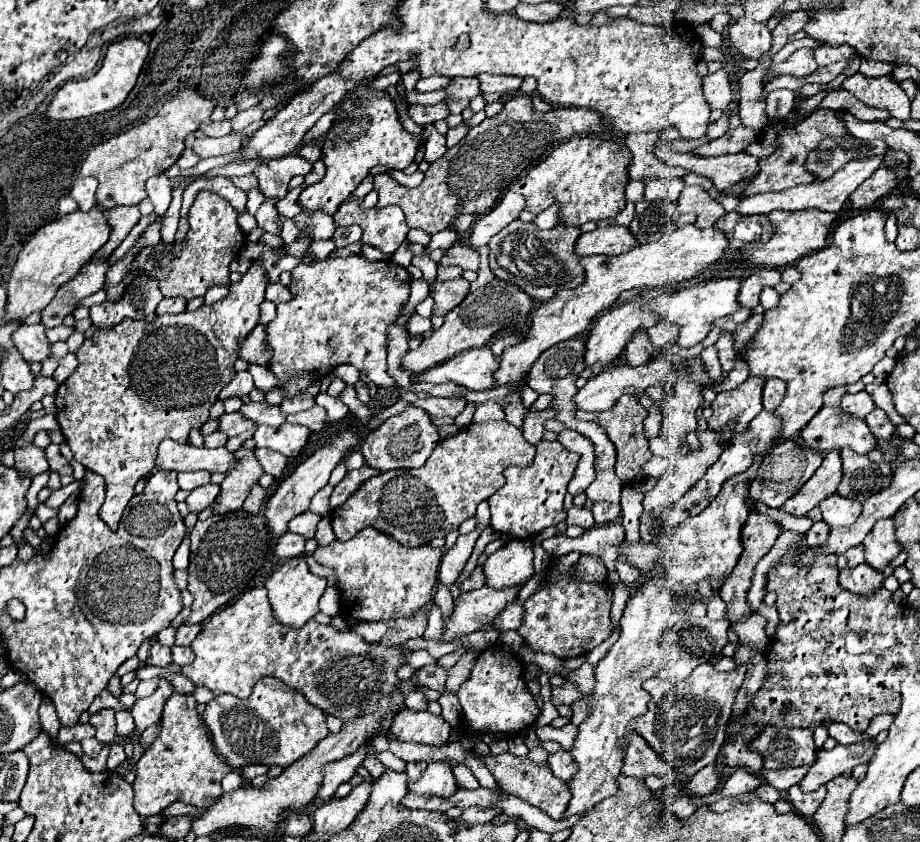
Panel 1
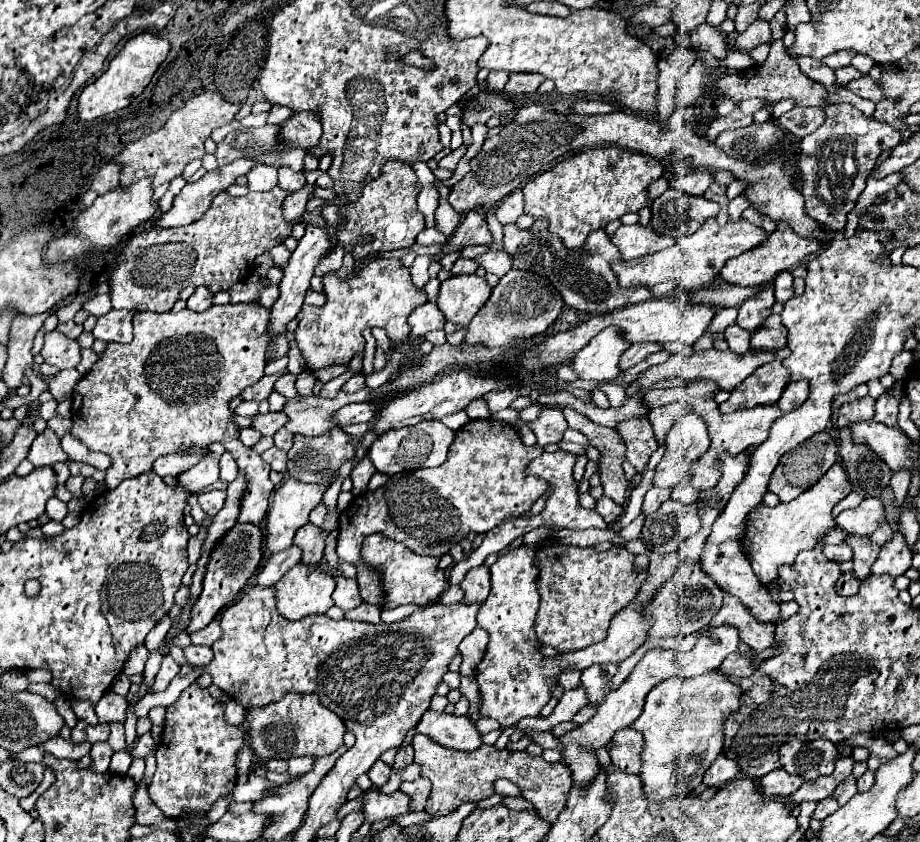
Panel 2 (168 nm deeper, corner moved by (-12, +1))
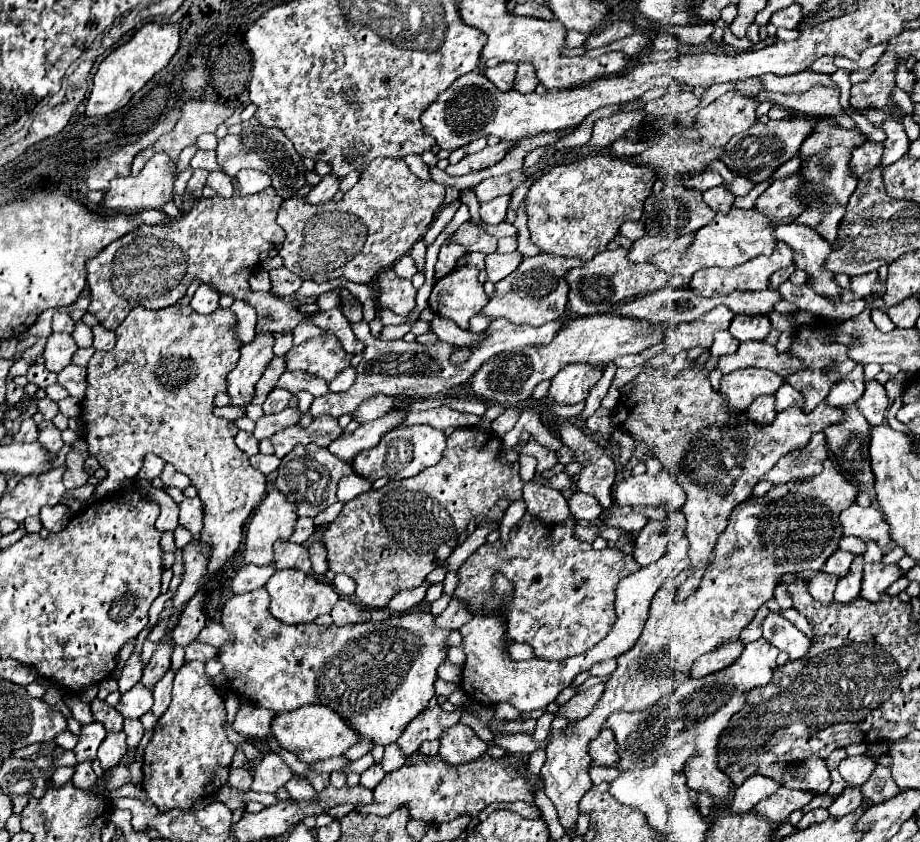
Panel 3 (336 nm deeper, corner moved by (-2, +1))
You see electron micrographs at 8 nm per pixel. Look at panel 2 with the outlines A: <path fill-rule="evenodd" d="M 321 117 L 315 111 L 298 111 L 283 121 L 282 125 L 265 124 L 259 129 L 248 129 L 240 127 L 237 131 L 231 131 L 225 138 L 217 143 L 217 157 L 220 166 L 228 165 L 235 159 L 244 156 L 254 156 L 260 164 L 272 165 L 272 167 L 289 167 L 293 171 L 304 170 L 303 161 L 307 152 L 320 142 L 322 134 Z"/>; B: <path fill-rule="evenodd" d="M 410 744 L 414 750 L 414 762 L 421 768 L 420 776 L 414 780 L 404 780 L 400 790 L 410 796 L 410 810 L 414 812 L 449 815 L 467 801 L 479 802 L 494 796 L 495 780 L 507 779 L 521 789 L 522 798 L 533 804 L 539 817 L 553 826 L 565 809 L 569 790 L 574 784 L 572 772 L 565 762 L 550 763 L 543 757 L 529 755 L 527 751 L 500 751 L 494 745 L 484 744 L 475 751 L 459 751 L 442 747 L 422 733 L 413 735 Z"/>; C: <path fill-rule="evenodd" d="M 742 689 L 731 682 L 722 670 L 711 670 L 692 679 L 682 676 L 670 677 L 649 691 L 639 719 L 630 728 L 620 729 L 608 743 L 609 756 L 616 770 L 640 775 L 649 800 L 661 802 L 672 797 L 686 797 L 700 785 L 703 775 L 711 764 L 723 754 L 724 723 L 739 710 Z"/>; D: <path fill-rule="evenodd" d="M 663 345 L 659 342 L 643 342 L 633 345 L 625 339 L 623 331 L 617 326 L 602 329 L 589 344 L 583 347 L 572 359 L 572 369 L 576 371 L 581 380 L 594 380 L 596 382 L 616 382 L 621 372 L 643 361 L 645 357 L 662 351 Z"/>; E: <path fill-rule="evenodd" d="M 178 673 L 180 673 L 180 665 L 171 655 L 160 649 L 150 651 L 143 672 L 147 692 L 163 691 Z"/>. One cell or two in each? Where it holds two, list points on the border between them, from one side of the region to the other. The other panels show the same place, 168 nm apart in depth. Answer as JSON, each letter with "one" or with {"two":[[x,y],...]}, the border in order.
{"A":{"two":[[280,126],[275,136],[277,139],[276,144],[284,149],[299,147],[306,152]]},"B":{"two":[[420,776],[425,776],[431,783],[424,810]]},"C":{"two":[[630,727],[636,729],[644,739],[640,774]]},"D":{"two":[[632,344],[619,358],[619,369],[621,371]]},"E":{"two":[[165,652],[159,669],[154,676],[151,685],[152,691]]}}

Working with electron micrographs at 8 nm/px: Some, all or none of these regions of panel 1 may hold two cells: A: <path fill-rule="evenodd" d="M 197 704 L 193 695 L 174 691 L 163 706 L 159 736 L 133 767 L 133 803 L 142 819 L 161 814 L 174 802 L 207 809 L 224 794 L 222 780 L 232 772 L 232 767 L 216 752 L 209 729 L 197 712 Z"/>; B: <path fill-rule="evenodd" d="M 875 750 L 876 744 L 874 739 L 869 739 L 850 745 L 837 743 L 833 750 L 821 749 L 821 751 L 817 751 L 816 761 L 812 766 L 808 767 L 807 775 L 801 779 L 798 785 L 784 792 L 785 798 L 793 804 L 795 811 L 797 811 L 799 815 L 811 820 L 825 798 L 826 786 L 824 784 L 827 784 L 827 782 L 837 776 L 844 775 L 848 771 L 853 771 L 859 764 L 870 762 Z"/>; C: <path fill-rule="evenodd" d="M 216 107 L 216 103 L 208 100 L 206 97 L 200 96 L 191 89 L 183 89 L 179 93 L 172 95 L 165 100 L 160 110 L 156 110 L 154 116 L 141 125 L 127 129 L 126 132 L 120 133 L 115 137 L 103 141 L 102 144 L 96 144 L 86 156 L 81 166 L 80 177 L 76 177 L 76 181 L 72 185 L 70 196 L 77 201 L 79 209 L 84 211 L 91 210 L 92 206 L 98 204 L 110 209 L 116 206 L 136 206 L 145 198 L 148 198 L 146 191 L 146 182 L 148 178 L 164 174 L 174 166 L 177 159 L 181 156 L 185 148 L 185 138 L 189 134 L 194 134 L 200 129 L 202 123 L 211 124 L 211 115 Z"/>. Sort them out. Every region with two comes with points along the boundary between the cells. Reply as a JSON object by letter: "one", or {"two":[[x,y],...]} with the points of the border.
{"A":"one","B":{"two":[[798,784],[806,792],[824,785]]},"C":{"two":[[80,177],[91,175],[97,181],[94,197],[98,202]]}}

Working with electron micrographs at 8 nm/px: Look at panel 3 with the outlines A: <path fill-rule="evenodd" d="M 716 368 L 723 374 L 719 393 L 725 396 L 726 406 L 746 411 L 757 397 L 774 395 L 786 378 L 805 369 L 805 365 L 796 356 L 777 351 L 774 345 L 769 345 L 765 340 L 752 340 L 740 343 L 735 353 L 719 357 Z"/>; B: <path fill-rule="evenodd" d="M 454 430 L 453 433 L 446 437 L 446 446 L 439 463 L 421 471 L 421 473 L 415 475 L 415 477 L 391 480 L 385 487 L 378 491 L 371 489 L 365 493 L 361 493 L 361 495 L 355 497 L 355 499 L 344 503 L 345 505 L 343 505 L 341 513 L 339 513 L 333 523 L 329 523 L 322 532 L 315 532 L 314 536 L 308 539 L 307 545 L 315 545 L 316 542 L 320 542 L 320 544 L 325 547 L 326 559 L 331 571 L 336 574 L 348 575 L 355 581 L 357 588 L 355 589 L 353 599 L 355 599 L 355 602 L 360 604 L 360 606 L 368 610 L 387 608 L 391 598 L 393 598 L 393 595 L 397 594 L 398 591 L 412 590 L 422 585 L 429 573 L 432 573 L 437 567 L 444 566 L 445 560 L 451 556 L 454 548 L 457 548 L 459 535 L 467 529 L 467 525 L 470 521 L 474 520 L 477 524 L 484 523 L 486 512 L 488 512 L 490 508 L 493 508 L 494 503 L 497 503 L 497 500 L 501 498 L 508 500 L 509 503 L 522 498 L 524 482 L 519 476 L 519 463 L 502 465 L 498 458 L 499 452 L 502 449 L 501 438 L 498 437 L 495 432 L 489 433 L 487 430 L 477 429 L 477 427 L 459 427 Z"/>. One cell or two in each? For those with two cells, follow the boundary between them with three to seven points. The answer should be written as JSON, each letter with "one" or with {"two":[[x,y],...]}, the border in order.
{"A":{"two":[[723,375],[732,370],[757,367],[768,368],[784,379]]},"B":"one"}

